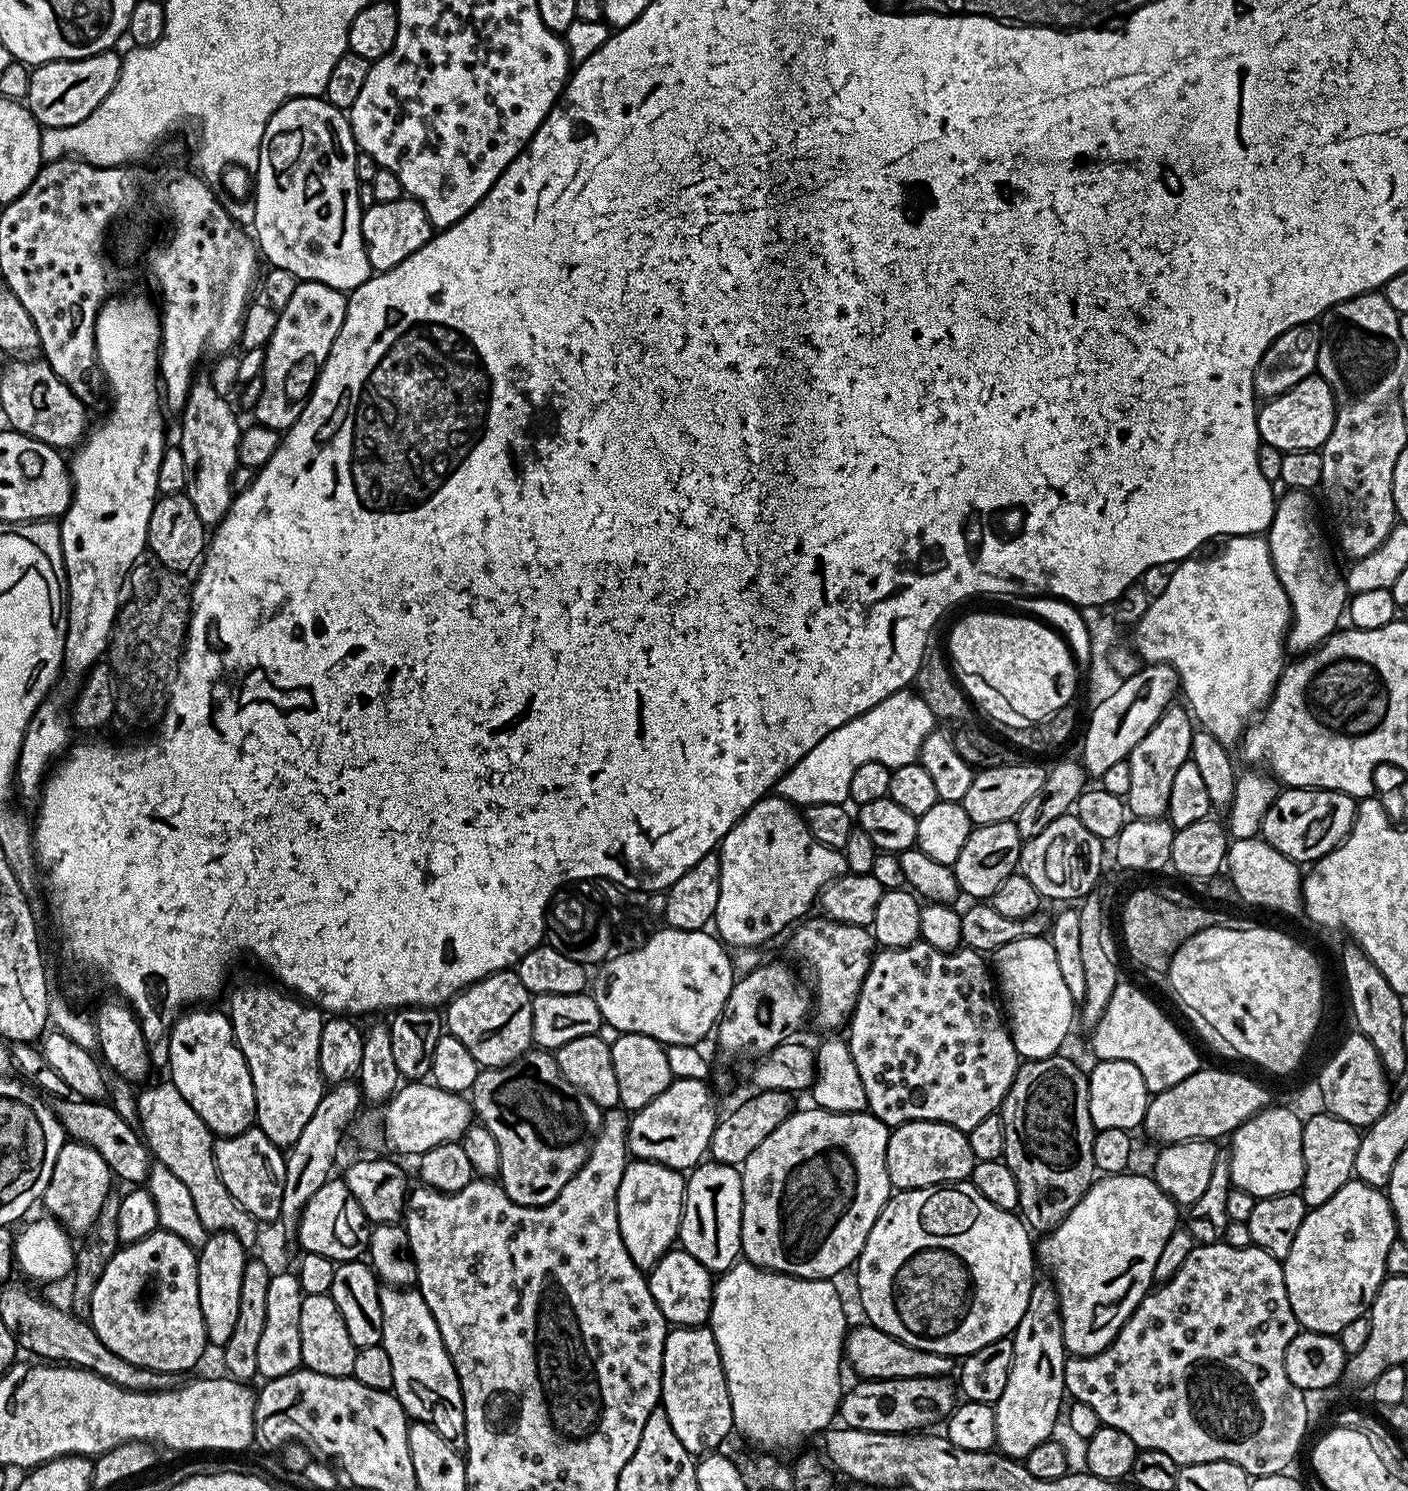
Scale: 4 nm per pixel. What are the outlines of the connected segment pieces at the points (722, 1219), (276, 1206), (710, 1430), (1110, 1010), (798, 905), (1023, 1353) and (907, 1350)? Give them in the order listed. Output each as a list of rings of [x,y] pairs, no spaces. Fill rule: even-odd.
[[[701,1162],[687,1173],[684,1213],[678,1244],[713,1274],[723,1274],[741,1259],[742,1178],[741,1169],[730,1164]]]
[[[253,1126],[237,1136],[219,1137],[213,1146],[213,1156],[223,1185],[246,1214],[252,1215],[257,1222],[279,1221],[287,1164],[279,1146]]]
[[[700,1325],[698,1327],[673,1327],[666,1338],[663,1347],[663,1374],[661,1407],[666,1410],[670,1426],[678,1440],[685,1446],[688,1453],[693,1456],[707,1455],[717,1451],[720,1445],[732,1434],[735,1424],[733,1422],[733,1407],[730,1404],[729,1386],[726,1382],[724,1367],[721,1364],[721,1354],[717,1348],[717,1340],[713,1336],[711,1327]]]
[[[1122,982],[1110,994],[1100,1015],[1100,1021],[1091,1029],[1092,1052],[1096,1060],[1117,1060],[1138,1066],[1149,1093],[1170,1090],[1178,1082],[1190,1078],[1202,1066],[1196,1048],[1176,1029],[1176,1024],[1143,992],[1128,982]]]
[[[769,794],[763,800],[759,800],[725,834],[718,845],[718,855],[720,881],[718,882],[718,906],[714,917],[714,932],[725,945],[736,950],[755,949],[759,946],[758,944],[774,939],[783,928],[791,929],[793,925],[803,921],[811,913],[808,911],[819,901],[820,891],[831,880],[849,875],[843,851],[818,842],[818,838],[810,834],[797,805],[775,794]]]
[[[1040,1278],[1033,1283],[1030,1302],[1026,1302],[1026,1314],[1022,1314],[1022,1322],[1018,1322],[1010,1339],[1014,1346],[1014,1362],[1010,1362],[1010,1378],[1006,1378],[1006,1390],[1002,1390],[1002,1398],[998,1398],[994,1406],[996,1448],[1006,1456],[1023,1461],[1036,1446],[1053,1439],[1052,1431],[1059,1420],[1061,1423],[1062,1409],[1066,1404],[1066,1349],[1062,1334],[1060,1299],[1051,1279]]]
[[[860,1322],[853,1327],[844,1338],[843,1359],[857,1373],[857,1377],[865,1380],[897,1380],[898,1378],[934,1378],[948,1376],[954,1360],[946,1354],[934,1354],[930,1350],[918,1350],[906,1346],[898,1338],[878,1330],[873,1324]]]

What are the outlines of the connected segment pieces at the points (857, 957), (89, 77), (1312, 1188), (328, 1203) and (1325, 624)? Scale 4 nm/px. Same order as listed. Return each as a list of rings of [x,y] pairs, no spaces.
[[[805,919],[795,925],[791,933],[792,952],[802,963],[808,964],[810,971],[816,972],[814,1020],[816,1016],[816,1024],[824,1034],[832,1034],[835,1028],[843,1029],[849,1023],[878,945],[868,928],[843,924],[841,920],[812,919]]]
[[[109,50],[94,54],[90,58],[82,58],[81,60],[51,60],[48,64],[33,67],[31,69],[30,90],[28,91],[28,99],[26,101],[29,110],[32,111],[34,118],[44,128],[74,126],[78,122],[82,122],[82,118],[86,118],[91,114],[102,102],[102,98],[106,98],[106,94],[110,94],[110,90],[114,90],[114,82],[118,82],[120,77],[121,59],[122,56],[119,51]]]
[[[1320,1110],[1317,1116],[1307,1117],[1302,1130],[1302,1158],[1304,1159],[1304,1181],[1298,1195],[1309,1208],[1322,1206],[1332,1195],[1338,1194],[1346,1182],[1354,1176],[1354,1158],[1358,1155],[1361,1129],[1342,1122],[1342,1118],[1331,1116]]]
[[[329,1178],[302,1210],[296,1236],[304,1252],[343,1262],[359,1260],[367,1253],[369,1231],[366,1214],[362,1214],[362,1206],[355,1201],[343,1179]]]
[[[1285,491],[1277,499],[1276,513],[1272,519],[1272,525],[1268,528],[1266,539],[1270,546],[1270,558],[1276,571],[1278,582],[1286,590],[1286,598],[1292,607],[1292,623],[1288,626],[1286,648],[1292,654],[1307,654],[1313,651],[1321,642],[1332,635],[1341,627],[1341,618],[1345,615],[1350,599],[1350,591],[1346,583],[1345,573],[1332,561],[1332,552],[1328,549],[1328,540],[1316,521],[1316,516],[1311,512],[1312,496],[1306,492]]]

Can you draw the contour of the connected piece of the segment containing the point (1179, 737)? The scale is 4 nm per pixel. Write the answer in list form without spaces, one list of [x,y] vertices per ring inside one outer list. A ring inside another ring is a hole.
[[[1187,707],[1167,708],[1154,722],[1150,734],[1134,746],[1127,762],[1130,766],[1130,790],[1126,797],[1126,808],[1135,819],[1159,820],[1167,813],[1170,789],[1178,775],[1178,766],[1189,763],[1192,754],[1192,733],[1194,720]]]

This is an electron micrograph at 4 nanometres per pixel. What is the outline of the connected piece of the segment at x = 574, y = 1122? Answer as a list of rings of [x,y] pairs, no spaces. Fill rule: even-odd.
[[[529,1050],[501,1068],[485,1068],[480,1071],[470,1093],[470,1103],[475,1119],[494,1134],[498,1142],[500,1175],[498,1183],[514,1202],[537,1208],[546,1206],[562,1194],[562,1186],[574,1178],[574,1174],[588,1159],[588,1150],[596,1131],[600,1129],[602,1109],[578,1086],[566,1082],[562,1070],[558,1070],[555,1055],[548,1050]]]

